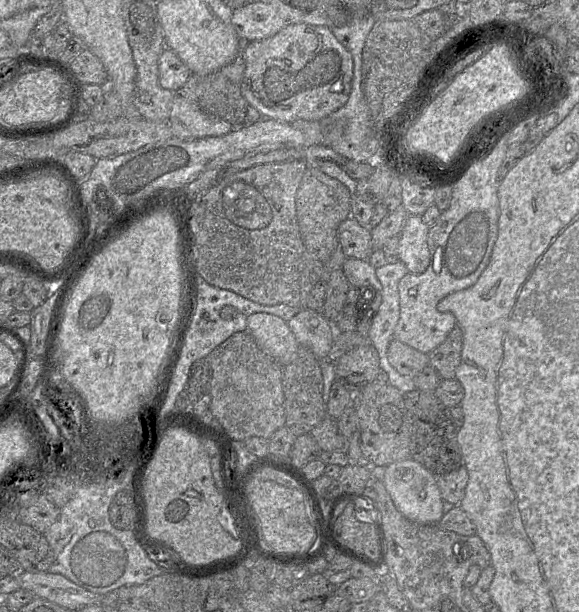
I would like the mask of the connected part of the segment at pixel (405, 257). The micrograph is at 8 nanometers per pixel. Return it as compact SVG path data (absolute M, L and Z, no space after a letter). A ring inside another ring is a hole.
M409 215L399 234L399 260L406 266L408 273L422 274L428 268L428 231L429 227L422 216Z

